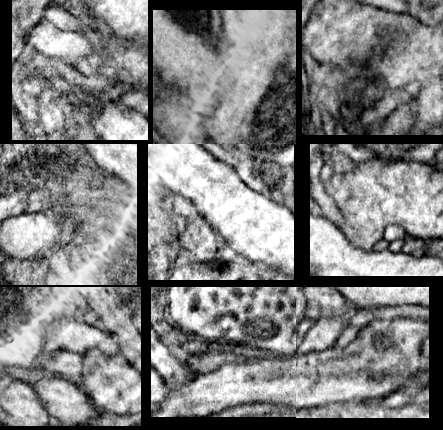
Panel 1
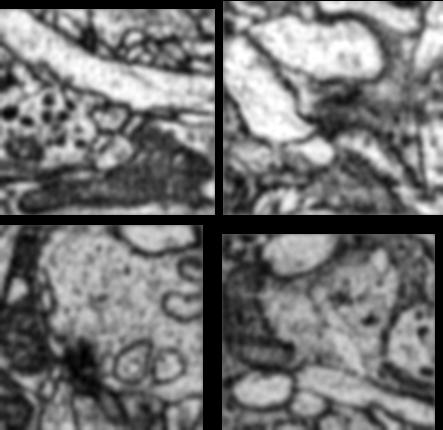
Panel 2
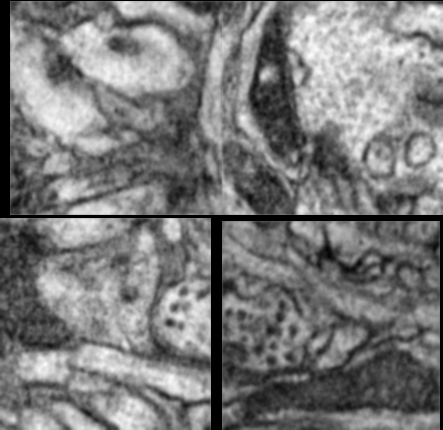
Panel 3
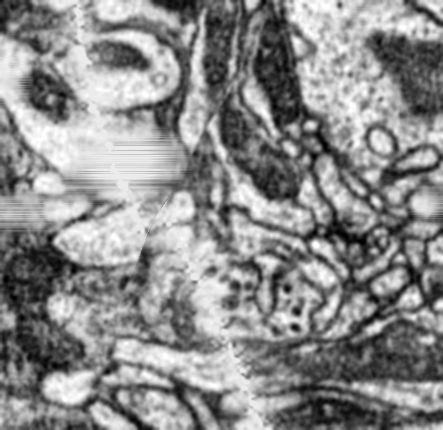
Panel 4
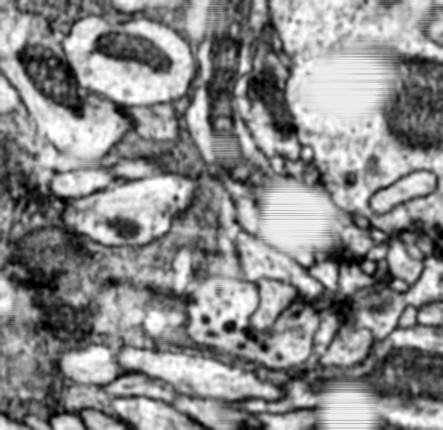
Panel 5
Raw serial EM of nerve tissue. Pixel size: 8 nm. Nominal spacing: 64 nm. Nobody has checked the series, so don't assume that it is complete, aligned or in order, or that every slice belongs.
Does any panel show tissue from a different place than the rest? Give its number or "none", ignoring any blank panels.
none

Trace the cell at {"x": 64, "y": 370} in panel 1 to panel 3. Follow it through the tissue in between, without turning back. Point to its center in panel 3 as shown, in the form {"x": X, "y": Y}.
{"x": 85, "y": 384}

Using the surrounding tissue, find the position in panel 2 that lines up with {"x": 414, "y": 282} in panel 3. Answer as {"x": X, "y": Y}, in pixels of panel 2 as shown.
{"x": 177, "y": 62}

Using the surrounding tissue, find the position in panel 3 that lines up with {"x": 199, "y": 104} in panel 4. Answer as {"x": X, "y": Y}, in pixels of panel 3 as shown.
{"x": 217, "y": 98}

